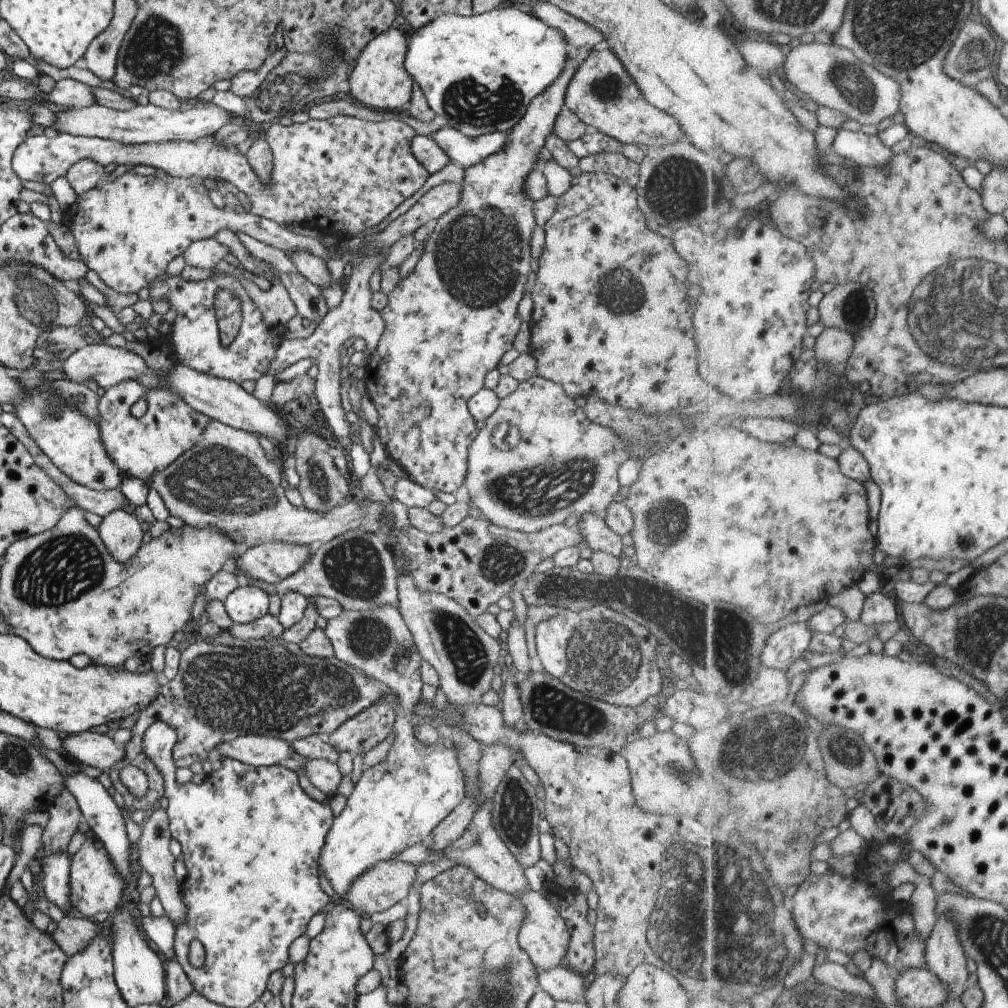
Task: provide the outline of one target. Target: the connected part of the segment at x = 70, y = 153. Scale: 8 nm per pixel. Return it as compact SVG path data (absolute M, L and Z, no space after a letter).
M336 115L326 120L308 119L306 122L292 123L289 126L281 126L277 122L273 122L273 124L269 126L267 132L263 135L268 142L269 150L272 151L272 166L271 172L269 172L269 184L261 184L261 182L259 182L257 174L251 170L249 162L247 162L245 156L238 151L237 145L223 146L221 142L217 142L217 138L215 138L214 134L199 138L199 140L193 140L193 142L183 140L181 142L161 142L157 144L123 144L109 139L100 139L99 137L80 137L71 136L71 134L59 133L57 133L56 136L53 136L53 138L46 138L44 135L31 136L30 138L25 137L22 140L22 143L17 146L12 154L12 169L19 180L33 180L34 182L43 182L45 185L49 185L58 176L65 176L66 170L69 170L70 166L73 166L75 162L81 162L81 160L85 159L93 160L95 164L100 164L102 167L109 163L115 163L116 166L137 166L138 164L143 164L143 166L151 166L155 169L161 169L169 177L175 178L215 178L222 182L230 182L237 188L237 190L243 192L243 194L247 196L247 200L249 200L247 212L253 214L253 216L273 221L275 224L281 224L281 226L284 227L287 225L298 224L298 226L312 227L319 231L323 230L325 226L327 226L327 228L333 228L333 224L343 224L343 230L329 230L329 232L339 232L339 234L345 234L345 236L347 236L347 234L359 234L359 232L363 232L363 230L377 226L383 218L389 214L389 212L395 210L395 208L397 208L403 200L409 198L413 193L419 190L429 176L427 170L425 170L425 168L417 162L416 158L413 158L413 154L411 154L411 150L409 150L409 147L411 146L411 139L415 136L415 131L413 131L412 126L410 126L407 122L402 122L398 119L372 122L369 120L361 120L349 115Z

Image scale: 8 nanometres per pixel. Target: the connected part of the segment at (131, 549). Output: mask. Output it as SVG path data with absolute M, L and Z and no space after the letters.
M114 510L102 516L96 531L108 553L118 563L125 564L141 546L141 526L131 513Z

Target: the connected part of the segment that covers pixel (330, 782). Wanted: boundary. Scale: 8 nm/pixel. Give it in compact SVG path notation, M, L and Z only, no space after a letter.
M309 759L300 765L303 774L307 776L307 780L309 780L317 790L323 792L323 794L328 797L333 796L337 792L342 776L334 762Z

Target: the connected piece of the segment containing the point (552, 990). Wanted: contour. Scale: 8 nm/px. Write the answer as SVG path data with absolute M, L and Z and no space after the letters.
M564 964L551 970L535 970L535 980L539 990L547 992L555 1001L584 1002L588 976L579 975Z

